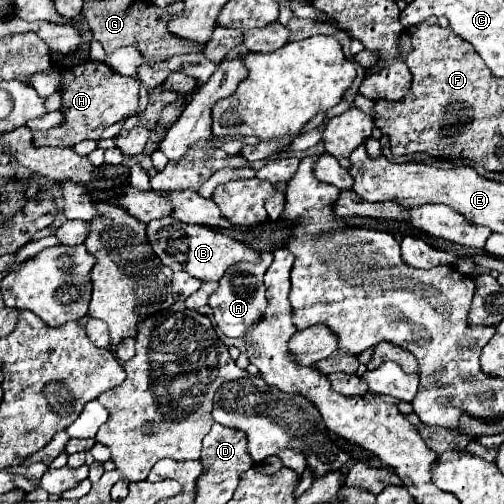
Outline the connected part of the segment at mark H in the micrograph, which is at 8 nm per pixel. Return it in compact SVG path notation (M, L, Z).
M83 61L73 67L63 67L63 71L59 71L59 93L63 123L47 131L35 131L35 147L73 147L85 139L97 141L105 127L119 123L139 107L139 83L115 73L101 61Z

